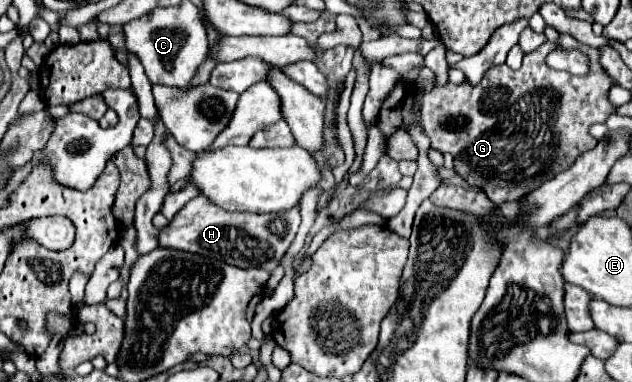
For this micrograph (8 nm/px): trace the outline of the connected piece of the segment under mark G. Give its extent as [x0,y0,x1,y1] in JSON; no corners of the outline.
[377,35,615,205]

